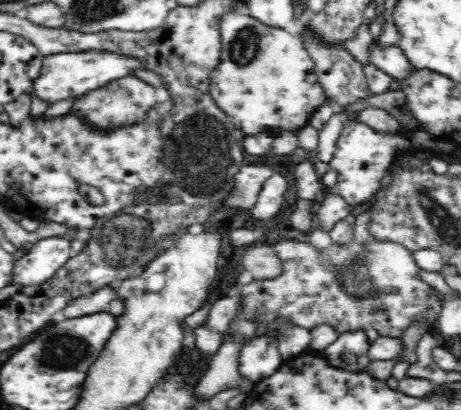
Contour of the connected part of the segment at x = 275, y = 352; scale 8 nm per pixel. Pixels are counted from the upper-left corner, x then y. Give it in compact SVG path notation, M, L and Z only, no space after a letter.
M266 335L254 336L247 340L240 351L240 375L256 383L277 372L284 362L278 344L276 338Z

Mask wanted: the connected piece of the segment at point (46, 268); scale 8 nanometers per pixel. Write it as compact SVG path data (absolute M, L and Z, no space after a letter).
M52 236L38 240L13 266L13 282L40 284L74 256L70 240Z

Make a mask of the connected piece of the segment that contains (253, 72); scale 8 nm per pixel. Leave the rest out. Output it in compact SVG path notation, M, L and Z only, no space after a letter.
M242 9L220 13L218 32L219 60L210 72L210 94L242 132L254 135L261 131L297 131L308 125L312 114L328 97L319 83L304 37L268 26Z

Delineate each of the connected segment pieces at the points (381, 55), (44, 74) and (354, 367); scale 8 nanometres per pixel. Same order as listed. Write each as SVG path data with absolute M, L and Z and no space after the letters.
M376 44L369 46L369 62L375 64L386 74L393 76L394 79L406 80L414 71L417 71L411 65L404 51L398 46L376 47Z
M86 51L86 52L60 52L44 55L38 76L34 78L29 96L36 96L44 100L49 105L56 104L58 100L81 96L108 84L110 80L132 74L136 68L142 68L142 63L138 59L122 57L110 52Z
M358 330L352 334L340 335L339 338L322 350L326 361L339 370L362 372L370 365L368 350L371 344L367 334Z

